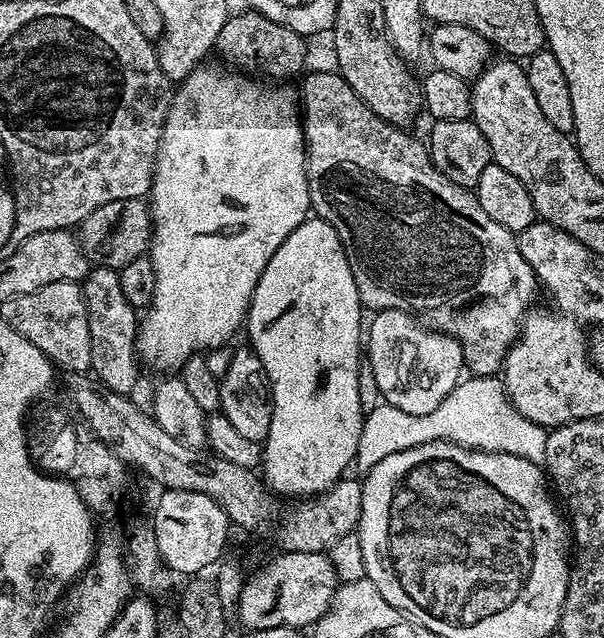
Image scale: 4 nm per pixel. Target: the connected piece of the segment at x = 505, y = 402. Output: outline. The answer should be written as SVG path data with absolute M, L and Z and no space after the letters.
M473 375L462 378L455 389L443 397L443 402L431 409L431 413L403 413L403 409L395 409L386 402L368 412L363 418L363 429L359 433L355 467L361 473L368 473L376 463L383 461L383 457L391 457L391 453L440 439L458 443L460 447L474 447L476 451L511 453L515 457L523 457L541 465L544 464L547 453L548 436L546 428L535 425L535 421L527 421L527 417L523 417L523 413L519 413L510 403L509 396L505 394L505 384L500 378Z

